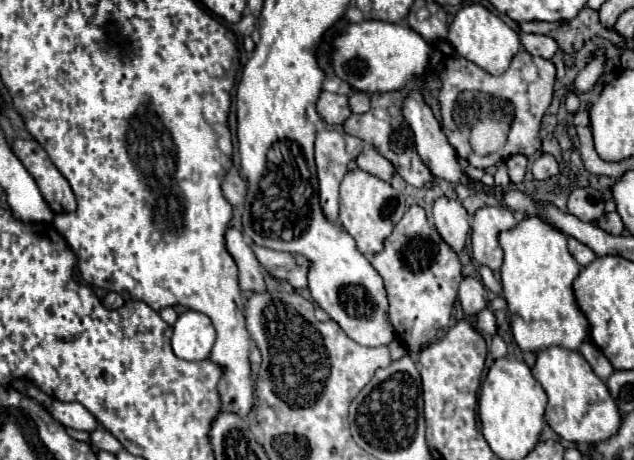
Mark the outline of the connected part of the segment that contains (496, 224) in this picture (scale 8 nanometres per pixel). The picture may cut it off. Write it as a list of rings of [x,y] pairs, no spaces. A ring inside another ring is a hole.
[[[484,206],[472,218],[472,254],[478,264],[490,266],[494,272],[502,266],[502,248],[498,234],[514,228],[514,214],[502,206]]]

